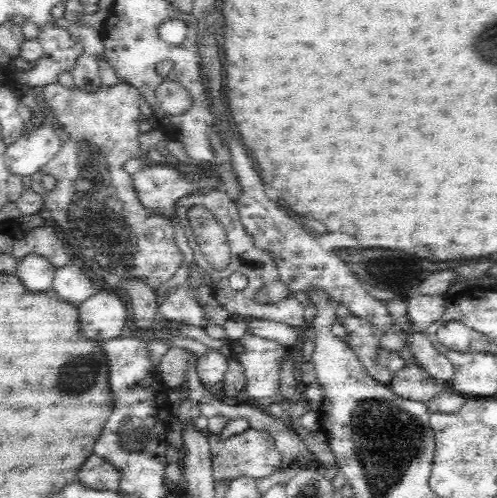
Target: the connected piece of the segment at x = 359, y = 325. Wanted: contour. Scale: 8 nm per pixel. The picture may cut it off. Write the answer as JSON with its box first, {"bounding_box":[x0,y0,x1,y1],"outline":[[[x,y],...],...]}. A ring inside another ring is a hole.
{"bounding_box":[336,304,392,385],"outline":[[[336,304],[336,320],[348,333],[348,347],[360,359],[366,372],[379,383],[388,385],[392,375],[378,362],[379,338],[374,335],[372,325],[360,320],[342,304]]]}

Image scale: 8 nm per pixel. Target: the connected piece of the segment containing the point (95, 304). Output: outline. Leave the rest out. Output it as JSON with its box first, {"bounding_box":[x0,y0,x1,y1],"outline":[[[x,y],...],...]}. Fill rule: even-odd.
{"bounding_box":[78,290,129,341],"outline":[[[104,290],[78,306],[80,332],[86,338],[107,341],[121,337],[129,324],[128,303],[121,296]]]}

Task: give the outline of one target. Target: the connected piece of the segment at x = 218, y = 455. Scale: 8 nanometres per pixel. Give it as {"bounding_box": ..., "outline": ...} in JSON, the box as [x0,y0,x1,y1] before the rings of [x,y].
{"bounding_box":[207,427,281,482],"outline":[[[250,427],[248,430],[232,436],[232,438],[220,439],[217,434],[209,433],[207,439],[210,445],[212,457],[211,467],[213,482],[220,480],[236,480],[238,476],[249,476],[260,480],[266,478],[274,472],[274,468],[281,464],[280,451],[276,448],[276,443],[272,435],[267,430],[258,430]]]}

